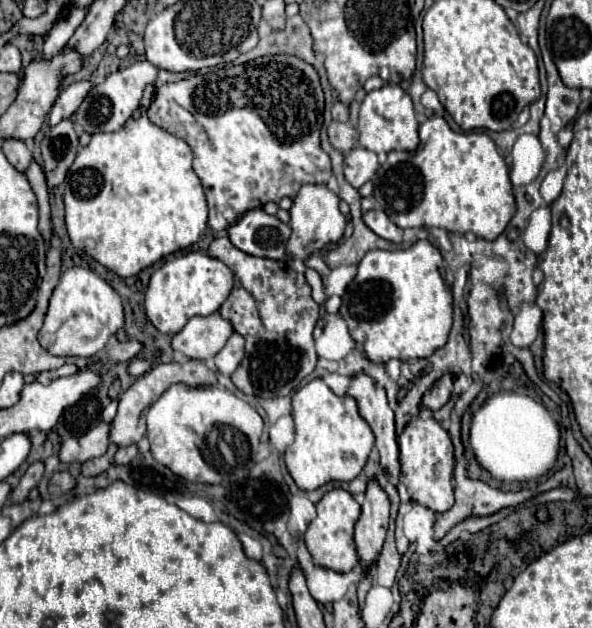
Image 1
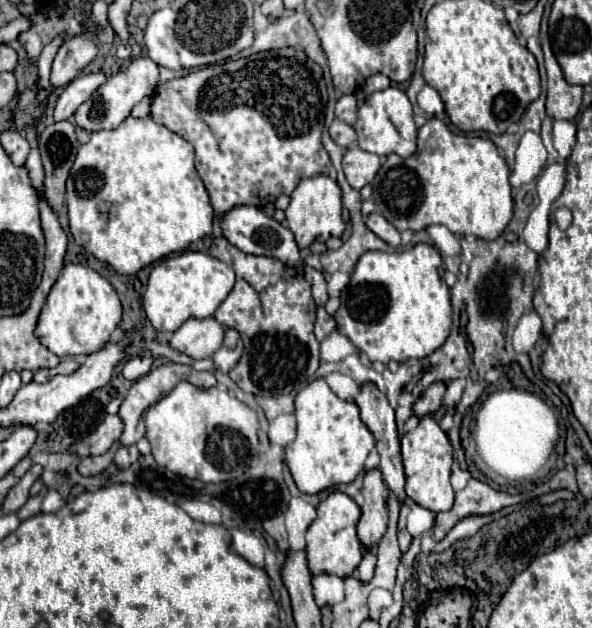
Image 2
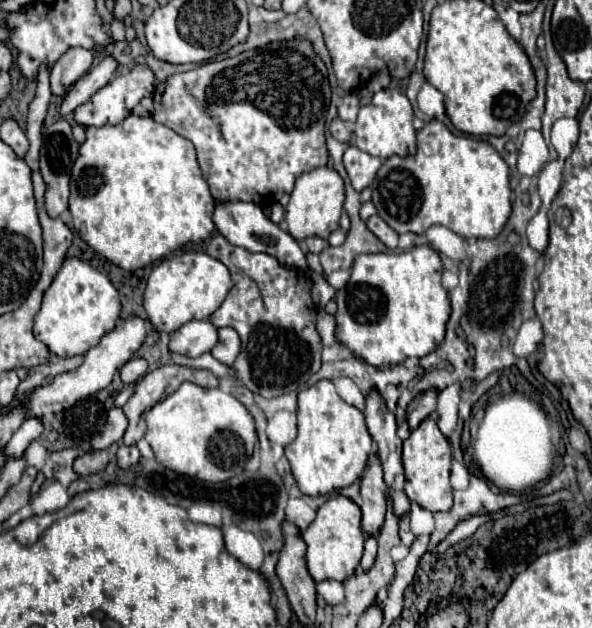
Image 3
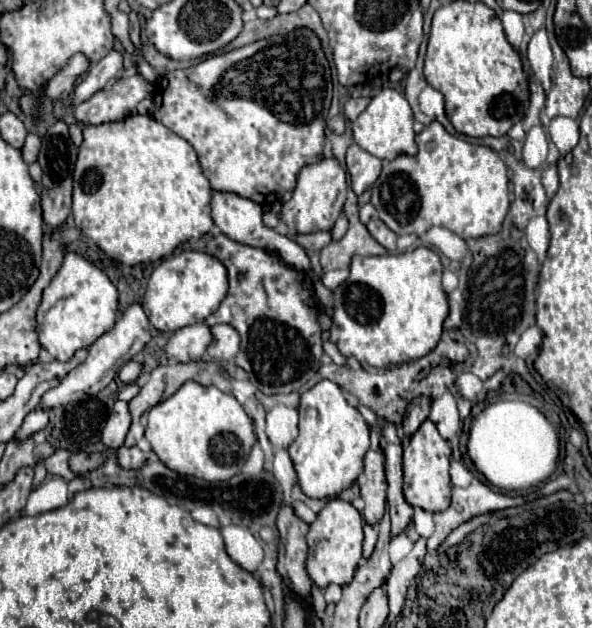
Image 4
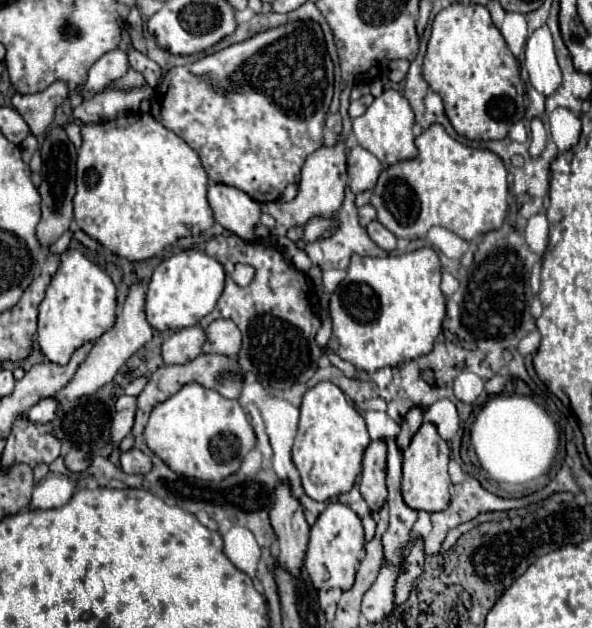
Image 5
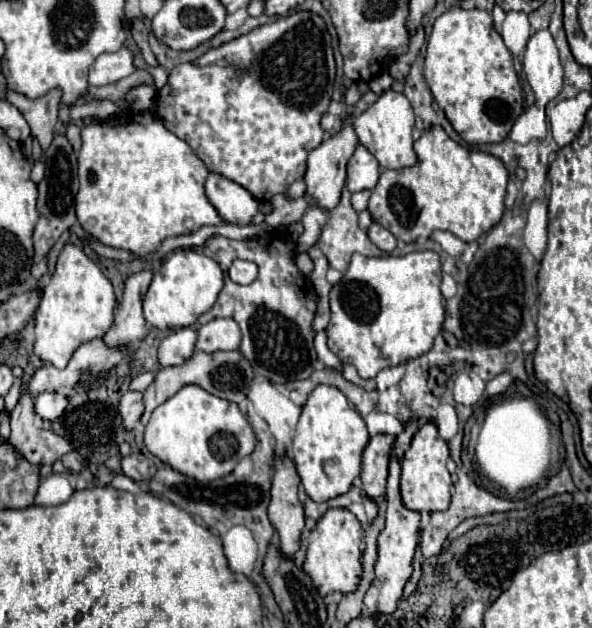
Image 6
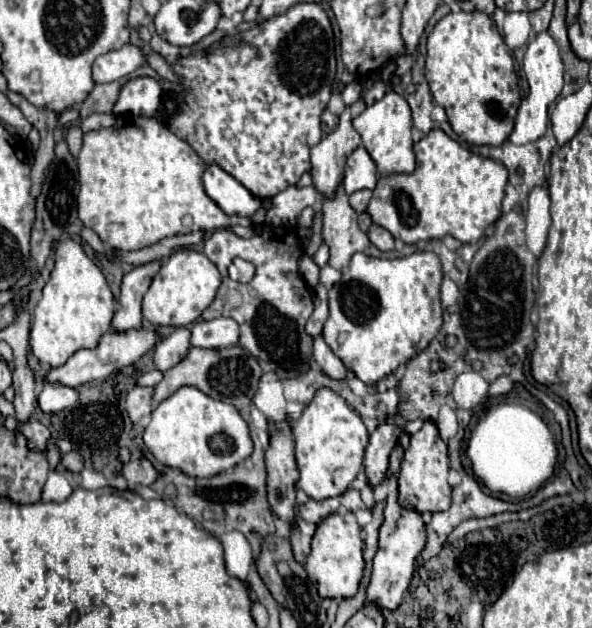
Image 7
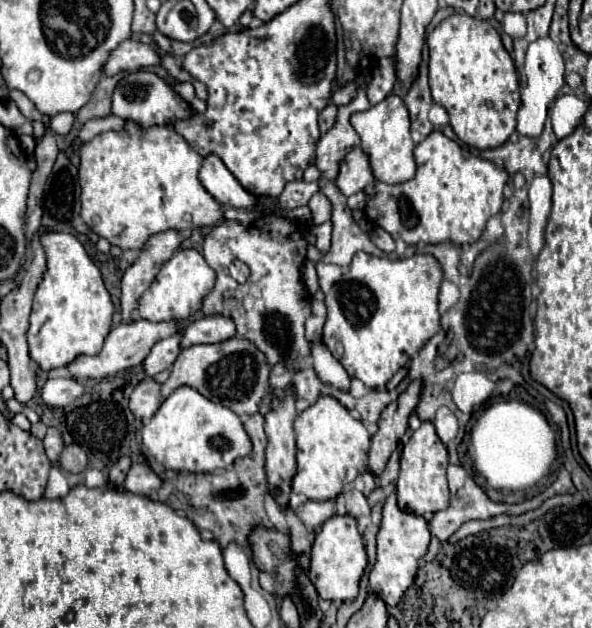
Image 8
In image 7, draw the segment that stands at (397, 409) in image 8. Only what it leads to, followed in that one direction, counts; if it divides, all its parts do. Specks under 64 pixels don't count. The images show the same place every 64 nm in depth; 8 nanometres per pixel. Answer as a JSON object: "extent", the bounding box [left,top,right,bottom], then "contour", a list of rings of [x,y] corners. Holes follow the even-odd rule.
{"extent":[364,424,402,488],"contour":[[[380,424],[378,430],[370,434],[370,442],[364,452],[364,472],[372,488],[376,488],[386,480],[388,456],[396,446],[396,440],[400,434],[402,430],[398,430],[394,424]]]}

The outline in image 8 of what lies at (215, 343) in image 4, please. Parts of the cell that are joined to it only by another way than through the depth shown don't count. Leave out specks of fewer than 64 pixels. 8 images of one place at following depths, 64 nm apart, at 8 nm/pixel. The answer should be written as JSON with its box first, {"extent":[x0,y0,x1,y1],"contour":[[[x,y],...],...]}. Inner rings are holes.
{"extent":[182,316,236,348],"contour":[[[204,316],[200,320],[194,320],[184,330],[184,342],[182,348],[194,346],[194,344],[214,344],[224,342],[236,336],[236,326],[232,318],[226,316]]]}

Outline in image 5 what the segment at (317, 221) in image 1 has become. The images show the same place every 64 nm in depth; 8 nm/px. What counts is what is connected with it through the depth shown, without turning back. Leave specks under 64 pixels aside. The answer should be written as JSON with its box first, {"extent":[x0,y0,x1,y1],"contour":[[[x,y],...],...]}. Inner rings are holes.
{"extent":[262,142,348,236],"contour":[[[336,142],[336,146],[328,148],[322,146],[314,154],[308,156],[306,164],[302,166],[302,178],[298,182],[298,194],[290,202],[268,202],[262,204],[262,212],[268,212],[274,220],[276,226],[274,235],[285,236],[288,228],[292,226],[306,226],[312,218],[322,216],[322,218],[332,218],[342,202],[344,202],[344,188],[346,188],[346,154],[348,146],[342,142]]]}

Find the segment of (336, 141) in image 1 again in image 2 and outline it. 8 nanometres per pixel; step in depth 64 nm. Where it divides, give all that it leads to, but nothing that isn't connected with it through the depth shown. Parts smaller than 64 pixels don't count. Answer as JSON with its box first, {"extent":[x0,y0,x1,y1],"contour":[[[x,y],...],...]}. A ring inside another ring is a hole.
{"extent":[328,120,356,148],"contour":[[[334,120],[330,124],[330,130],[328,132],[330,132],[332,140],[338,146],[342,146],[342,148],[350,148],[350,146],[356,144],[356,132],[354,132],[354,128],[350,124],[342,122],[342,120]]]}

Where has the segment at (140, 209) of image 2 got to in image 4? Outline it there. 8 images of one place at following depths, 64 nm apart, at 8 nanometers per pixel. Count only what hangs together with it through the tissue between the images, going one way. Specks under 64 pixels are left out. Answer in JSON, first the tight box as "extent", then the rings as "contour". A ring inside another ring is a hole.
{"extent":[72,116,212,266],"contour":[[[128,116],[120,122],[84,126],[84,142],[74,166],[72,216],[76,228],[116,262],[126,266],[150,264],[172,254],[182,242],[202,238],[212,228],[210,184],[194,148],[156,122],[152,116]]]}

